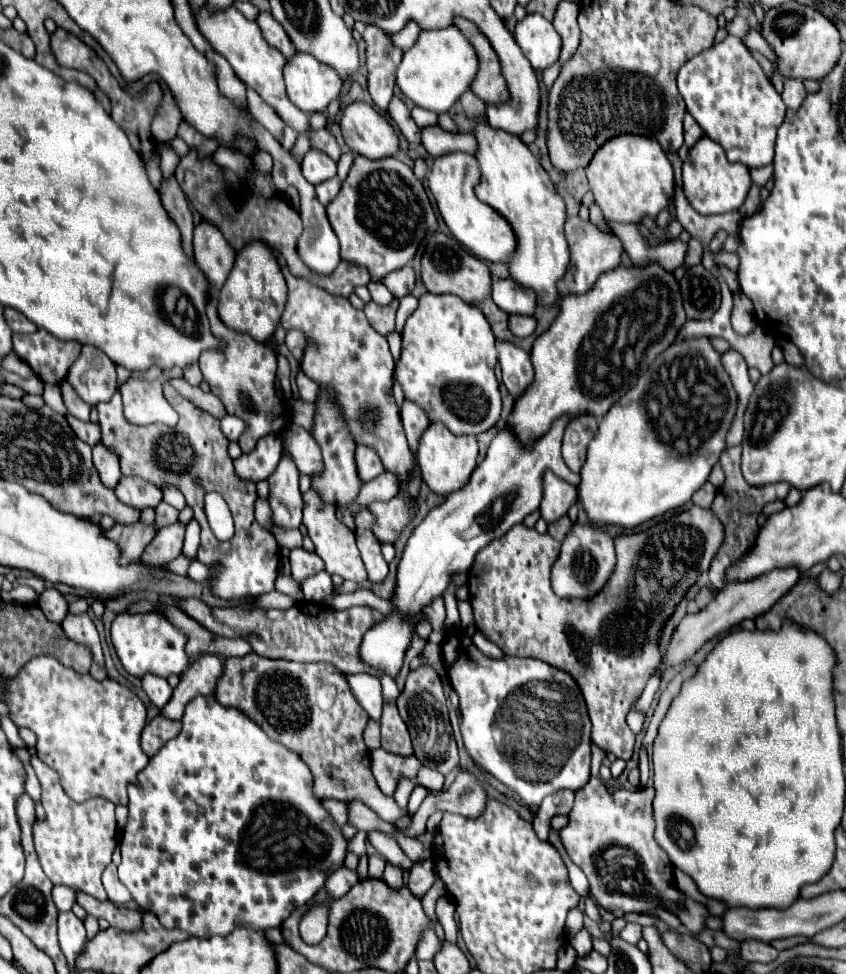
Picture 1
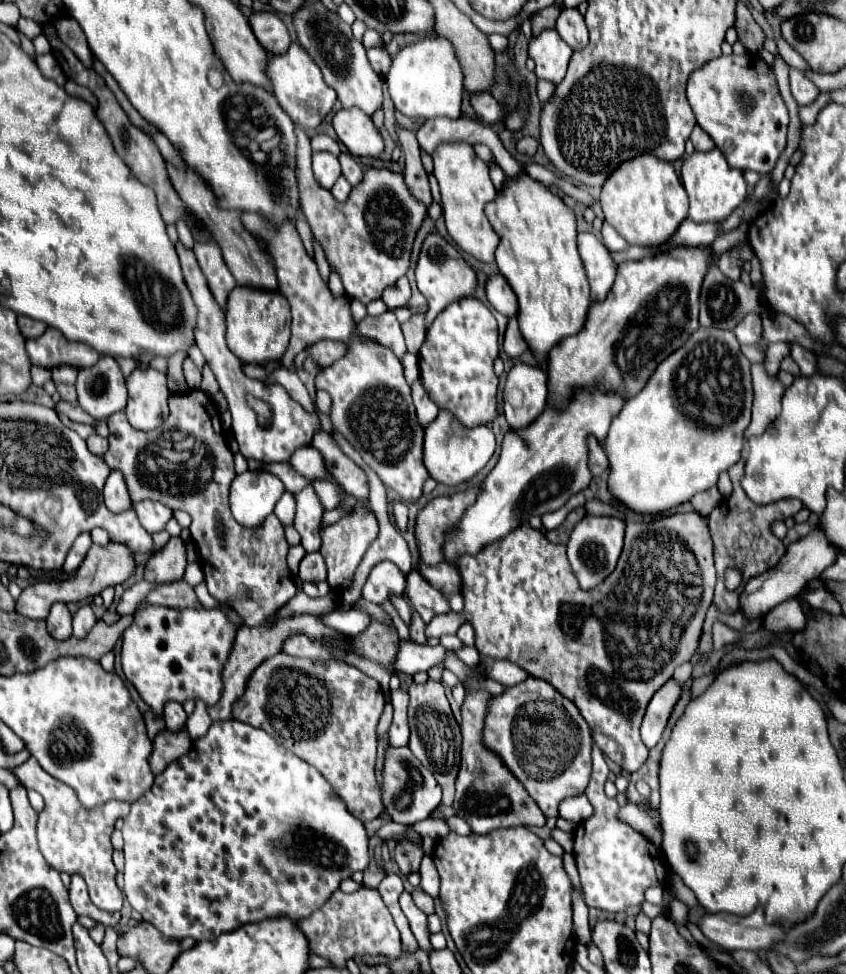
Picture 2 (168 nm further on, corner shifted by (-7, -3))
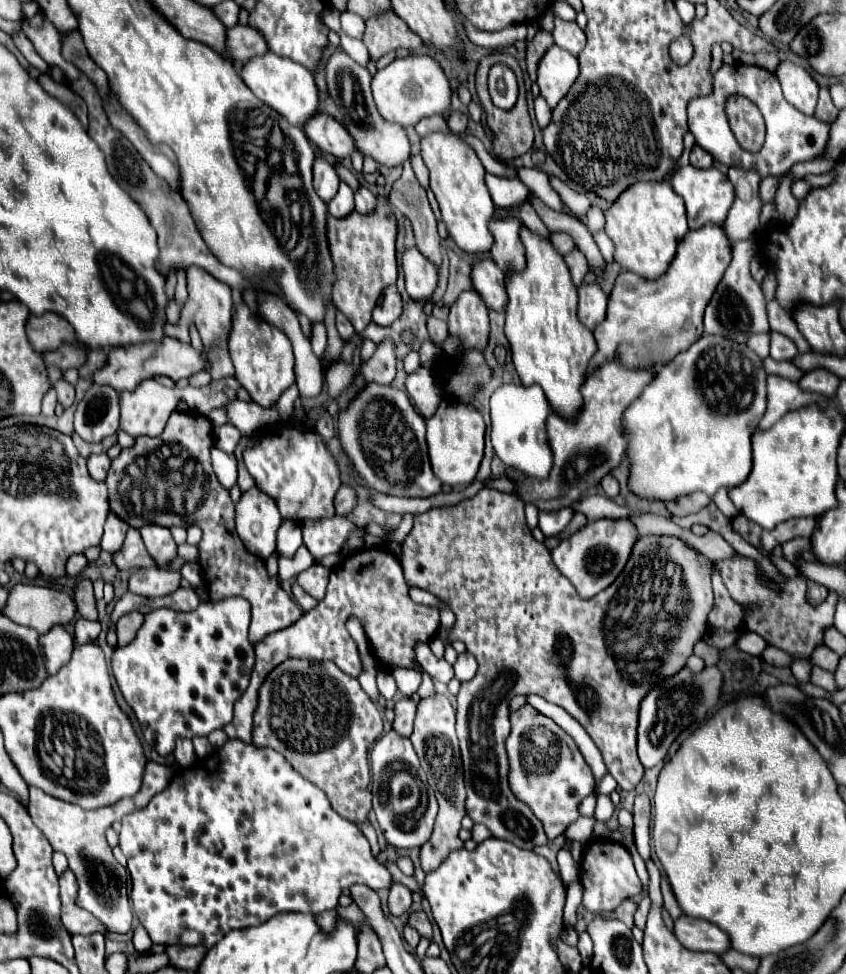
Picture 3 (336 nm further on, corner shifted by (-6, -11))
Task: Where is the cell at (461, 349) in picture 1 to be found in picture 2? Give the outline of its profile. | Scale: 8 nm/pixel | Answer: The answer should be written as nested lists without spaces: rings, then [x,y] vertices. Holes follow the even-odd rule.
[[[476,297],[458,299],[426,331],[418,361],[422,387],[440,409],[450,411],[462,425],[492,425],[498,415],[498,377],[494,373],[498,351],[498,325],[490,309]]]

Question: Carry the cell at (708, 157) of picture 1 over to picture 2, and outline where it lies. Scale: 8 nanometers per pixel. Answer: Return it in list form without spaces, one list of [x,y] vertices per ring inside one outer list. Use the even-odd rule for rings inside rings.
[[[712,149],[708,153],[696,151],[694,155],[686,157],[682,165],[682,183],[690,197],[688,217],[696,223],[722,221],[748,197],[748,185],[744,181],[742,171],[730,167],[718,149]]]

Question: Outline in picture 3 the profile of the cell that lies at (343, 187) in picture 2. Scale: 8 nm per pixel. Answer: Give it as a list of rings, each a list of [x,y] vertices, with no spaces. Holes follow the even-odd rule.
[[[341,181],[337,195],[327,203],[327,207],[329,207],[329,215],[331,217],[337,217],[337,219],[347,217],[355,209],[353,191],[351,191],[351,187],[345,181]]]

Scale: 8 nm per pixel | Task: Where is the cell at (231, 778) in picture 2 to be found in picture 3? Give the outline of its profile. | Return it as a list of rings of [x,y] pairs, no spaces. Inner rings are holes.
[[[229,739],[215,753],[215,759],[203,759],[203,765],[197,765],[193,771],[189,771],[189,769],[177,771],[175,779],[171,781],[171,785],[165,791],[157,793],[149,801],[147,807],[127,815],[121,823],[123,823],[123,829],[119,833],[119,847],[121,847],[123,855],[127,857],[127,869],[133,879],[133,889],[131,889],[133,913],[137,915],[141,925],[147,929],[147,933],[155,945],[177,945],[179,943],[179,945],[205,945],[211,949],[219,939],[223,939],[223,935],[227,935],[227,931],[245,929],[245,927],[265,923],[267,919],[271,919],[273,915],[283,913],[283,911],[301,911],[301,913],[309,911],[309,913],[319,915],[323,911],[335,909],[339,895],[355,883],[367,885],[373,891],[389,889],[393,883],[391,873],[371,855],[369,843],[367,843],[365,835],[359,831],[359,827],[355,823],[339,817],[331,809],[327,795],[319,787],[315,787],[313,783],[303,779],[277,751],[259,749],[251,743],[247,745],[239,739]]]

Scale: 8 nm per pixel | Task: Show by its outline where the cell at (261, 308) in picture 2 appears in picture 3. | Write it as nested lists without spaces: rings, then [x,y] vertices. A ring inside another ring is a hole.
[[[243,303],[235,309],[229,333],[229,355],[235,365],[235,379],[247,389],[251,401],[261,407],[275,407],[283,391],[295,383],[293,351],[287,335],[277,327],[271,327],[265,319],[255,319]]]

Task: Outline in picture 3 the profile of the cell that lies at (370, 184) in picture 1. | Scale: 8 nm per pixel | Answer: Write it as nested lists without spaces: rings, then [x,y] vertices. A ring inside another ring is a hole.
[[[377,199],[377,209],[371,215],[359,215],[357,211],[353,211],[345,219],[329,217],[327,235],[337,275],[337,283],[333,287],[335,307],[343,315],[347,315],[355,331],[361,333],[371,321],[371,311],[377,305],[381,291],[397,281],[397,259],[395,259],[397,223],[391,213],[389,201]]]

